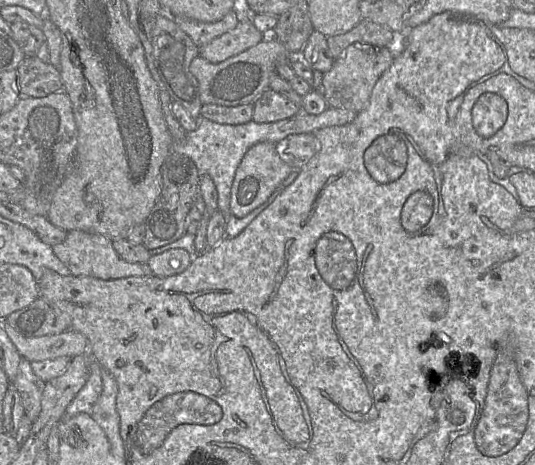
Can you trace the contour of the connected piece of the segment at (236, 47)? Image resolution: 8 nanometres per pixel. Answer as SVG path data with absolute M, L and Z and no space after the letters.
M251 20L241 21L234 29L200 47L198 55L210 63L220 63L257 45L263 38L264 34Z

